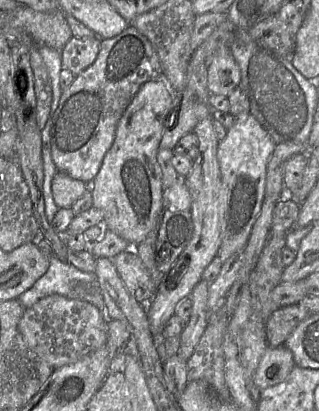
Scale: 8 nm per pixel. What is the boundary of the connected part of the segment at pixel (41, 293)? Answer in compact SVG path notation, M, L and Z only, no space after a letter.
M52 255L46 273L17 299L27 308L46 296L59 294L67 298L87 301L104 311L105 304L99 291L94 289L92 292L85 292L80 284L98 285L94 273L81 271L58 259L56 255Z

